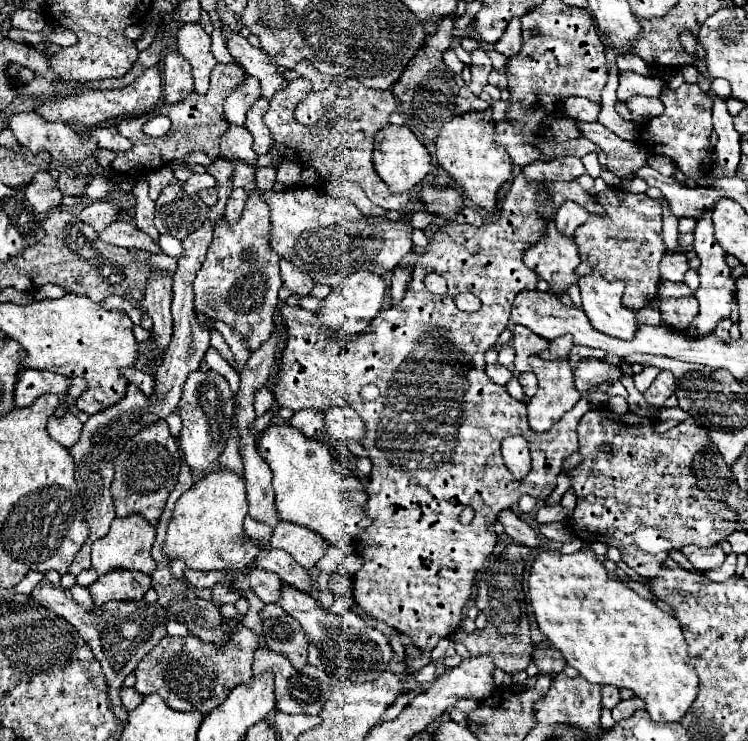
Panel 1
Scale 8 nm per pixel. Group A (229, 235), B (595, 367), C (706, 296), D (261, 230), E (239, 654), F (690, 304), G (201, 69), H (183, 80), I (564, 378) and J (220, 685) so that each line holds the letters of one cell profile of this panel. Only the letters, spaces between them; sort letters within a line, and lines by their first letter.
A D
B
C
E J
F
G
H
I

